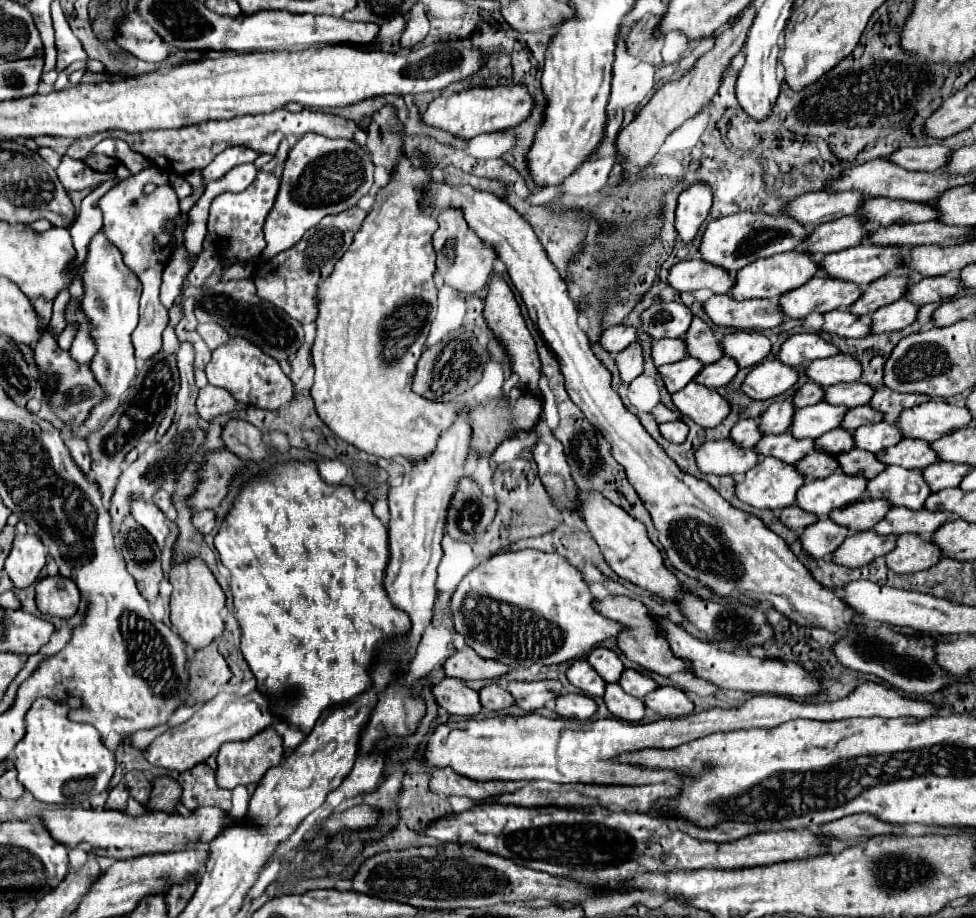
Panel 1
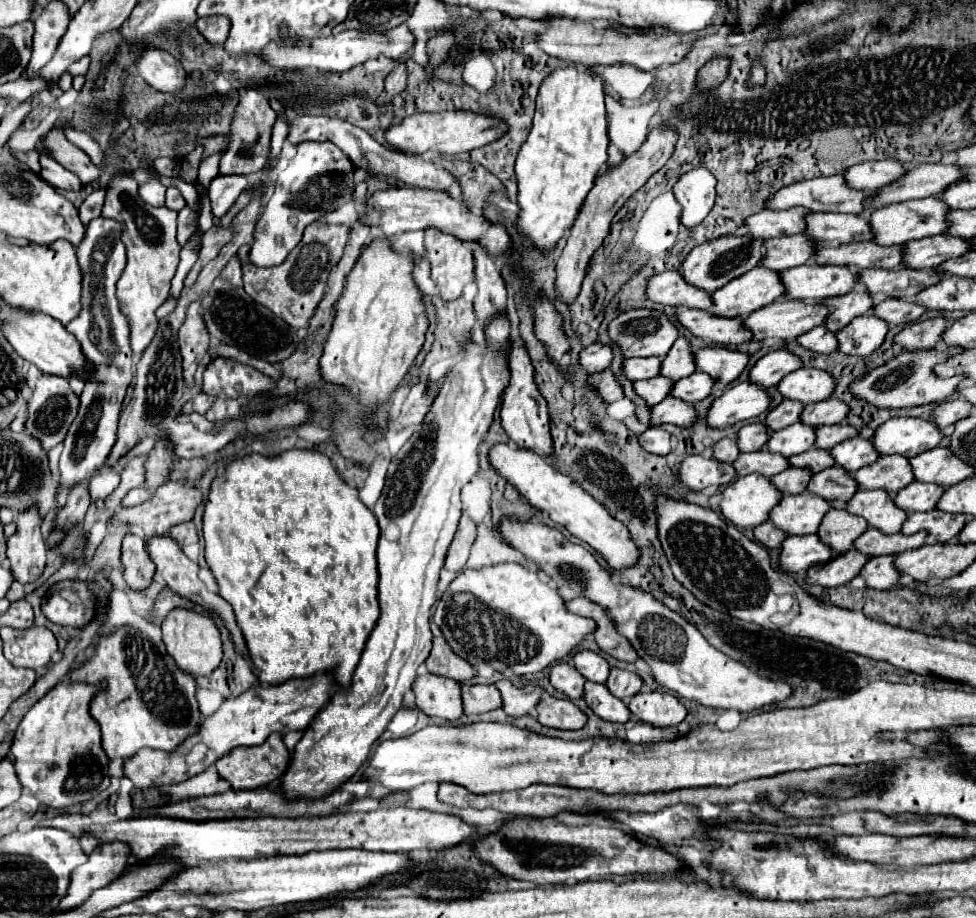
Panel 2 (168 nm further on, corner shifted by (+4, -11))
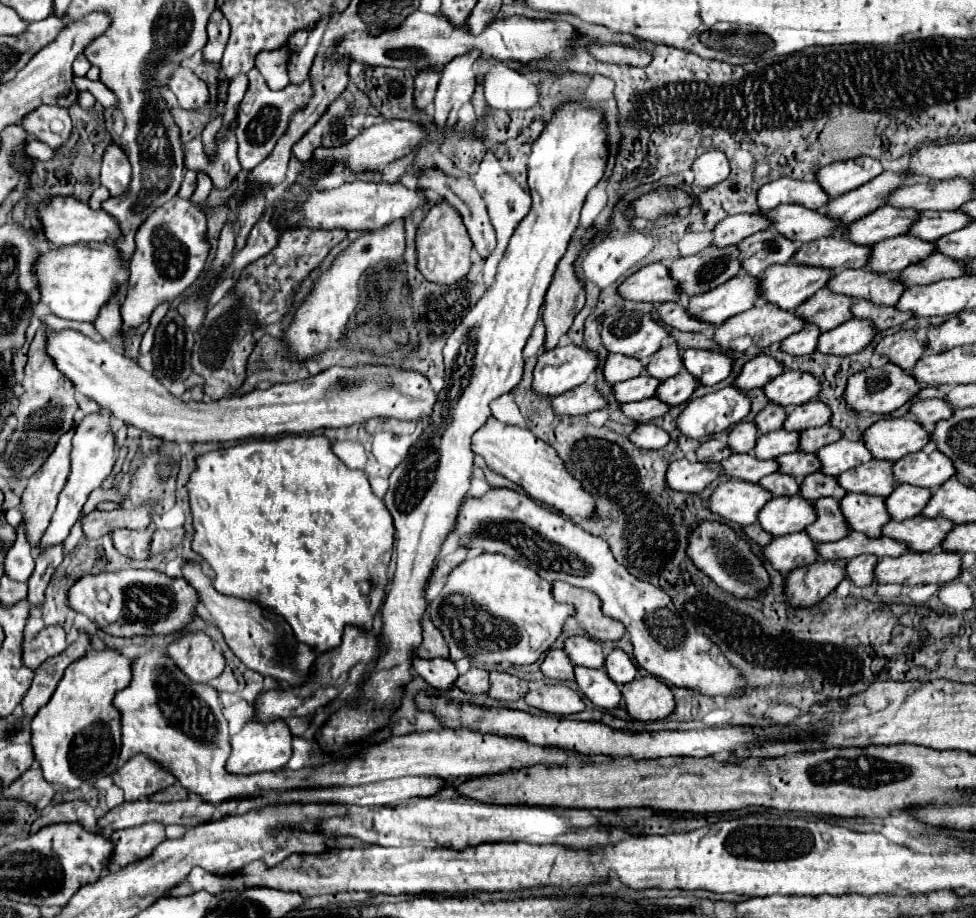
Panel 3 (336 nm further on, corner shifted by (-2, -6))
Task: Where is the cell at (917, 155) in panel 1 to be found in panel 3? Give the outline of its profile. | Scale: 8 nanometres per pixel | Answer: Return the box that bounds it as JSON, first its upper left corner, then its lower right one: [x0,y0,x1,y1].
[816,156,884,198]

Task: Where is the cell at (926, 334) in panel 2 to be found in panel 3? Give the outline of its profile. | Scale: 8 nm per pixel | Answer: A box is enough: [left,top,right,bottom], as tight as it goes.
[876,328,926,370]

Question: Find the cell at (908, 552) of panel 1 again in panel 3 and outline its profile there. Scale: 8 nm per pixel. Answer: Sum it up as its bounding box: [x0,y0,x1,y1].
[846,554,878,586]

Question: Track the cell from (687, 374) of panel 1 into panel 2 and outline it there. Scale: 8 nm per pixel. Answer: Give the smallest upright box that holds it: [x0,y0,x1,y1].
[634,375,674,405]

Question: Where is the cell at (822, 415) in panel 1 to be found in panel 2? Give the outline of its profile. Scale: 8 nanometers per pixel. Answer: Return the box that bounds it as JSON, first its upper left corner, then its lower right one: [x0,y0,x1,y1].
[766,423,814,457]

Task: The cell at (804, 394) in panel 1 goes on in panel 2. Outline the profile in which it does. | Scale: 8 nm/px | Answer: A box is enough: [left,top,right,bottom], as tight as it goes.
[766,401,802,431]

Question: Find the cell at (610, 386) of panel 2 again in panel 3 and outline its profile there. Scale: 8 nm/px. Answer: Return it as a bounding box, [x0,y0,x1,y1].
[552,382,608,414]

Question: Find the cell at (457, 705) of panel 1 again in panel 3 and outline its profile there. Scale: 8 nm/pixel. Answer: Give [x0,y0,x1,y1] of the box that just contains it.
[412,658,458,692]

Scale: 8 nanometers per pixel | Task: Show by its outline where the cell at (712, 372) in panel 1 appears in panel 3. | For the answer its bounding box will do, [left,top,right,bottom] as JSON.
[656,370,702,406]

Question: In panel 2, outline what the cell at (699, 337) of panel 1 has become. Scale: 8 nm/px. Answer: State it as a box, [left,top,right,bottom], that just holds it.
[660,337,696,381]

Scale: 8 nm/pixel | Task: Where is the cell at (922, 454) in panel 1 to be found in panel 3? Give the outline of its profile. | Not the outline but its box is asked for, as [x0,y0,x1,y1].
[838,460,896,496]

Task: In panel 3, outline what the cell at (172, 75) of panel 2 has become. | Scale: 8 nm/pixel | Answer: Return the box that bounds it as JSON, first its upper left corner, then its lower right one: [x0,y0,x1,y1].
[168,66,208,108]

